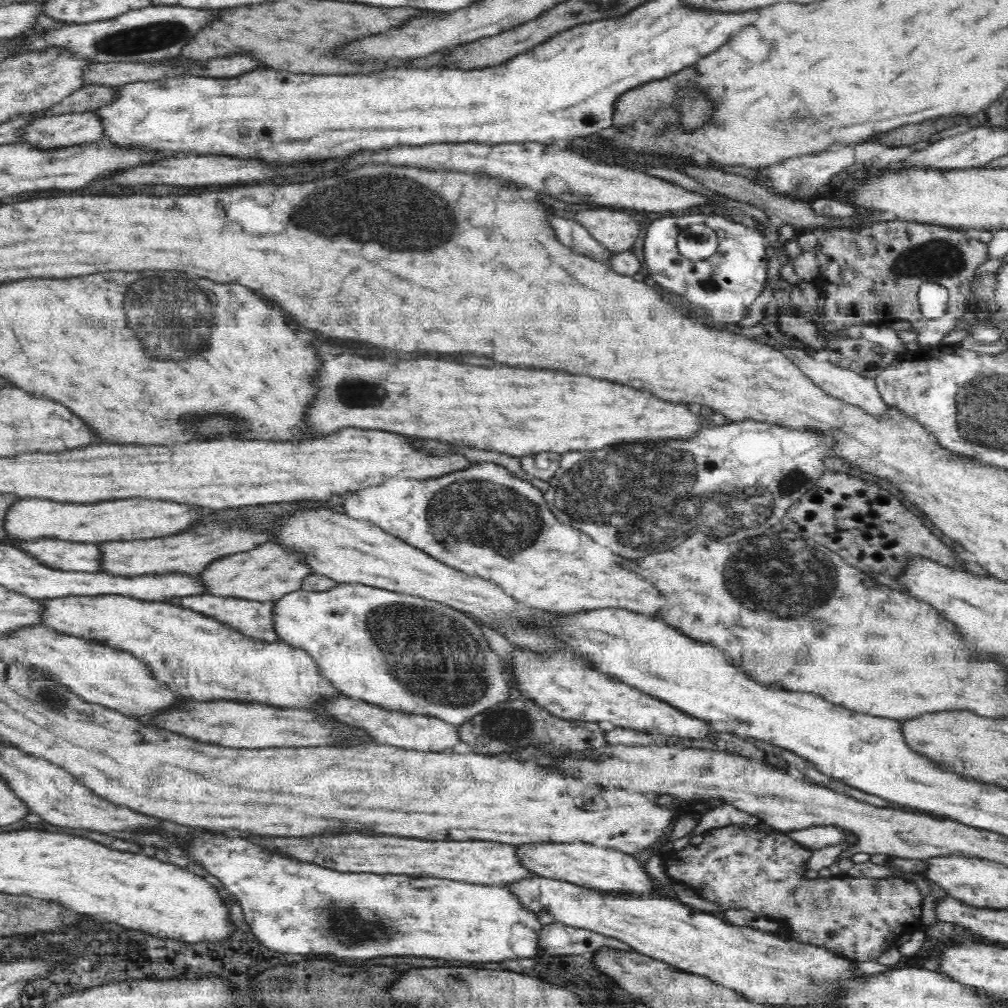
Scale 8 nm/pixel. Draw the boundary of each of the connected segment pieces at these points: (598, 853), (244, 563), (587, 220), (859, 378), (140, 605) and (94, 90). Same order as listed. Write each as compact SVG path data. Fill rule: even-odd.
M528 842L513 846L513 855L522 869L532 875L555 878L598 890L636 891L652 894L656 883L645 871L643 862L631 854L592 842Z
M266 542L257 544L252 550L228 554L224 558L214 560L196 574L196 580L202 584L204 592L212 596L236 596L256 602L273 602L282 598L284 594L298 590L310 573L312 572L309 568L296 562L292 556L286 556L278 546Z
M600 210L578 211L575 220L584 225L594 240L612 252L629 252L640 238L640 224L622 210Z
M774 342L772 348L788 358L808 378L811 378L811 380L820 386L820 388L823 388L827 394L830 394L835 398L840 398L852 405L859 406L860 408L867 410L869 413L880 415L884 412L886 404L882 401L882 398L878 393L875 379L864 378L864 376L857 372L829 362L829 360L825 359L821 354L810 356L810 354L806 352L807 348L802 348L802 346L782 344L782 342L776 344L776 342Z
M70 594L70 596L48 597L38 601L40 601L41 608L39 623L42 626L46 626L49 629L55 630L56 632L62 634L85 638L90 642L108 646L114 650L122 651L135 656L142 664L146 665L147 672L156 682L161 682L161 684L168 688L168 690L171 690L174 694L180 697L192 697L193 699L201 701L221 698L240 699L240 701L262 701L265 703L270 703L271 705L290 708L304 708L316 711L316 713L324 713L315 706L316 698L321 697L322 695L340 693L329 680L326 680L326 678L318 672L313 658L309 657L303 650L292 648L284 642L268 643L248 638L247 636L240 634L237 630L230 629L228 626L222 625L221 622L213 621L211 618L206 618L205 616L193 613L190 610L180 610L180 608L176 608L176 606L170 606L170 604L152 602L152 600L146 600L134 596L126 596L126 594L96 594L96 596L90 596L90 594Z
M84 86L64 98L55 109L47 114L60 113L87 113L96 107L102 106L112 96L113 87L108 86Z

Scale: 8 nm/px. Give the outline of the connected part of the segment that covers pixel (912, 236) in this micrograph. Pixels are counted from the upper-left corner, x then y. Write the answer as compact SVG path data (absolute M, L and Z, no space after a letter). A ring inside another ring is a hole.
M892 222L892 224L874 224L872 228L864 230L846 230L834 228L823 232L818 246L813 248L820 261L820 274L813 280L816 288L821 290L824 297L823 320L826 331L837 333L850 331L861 325L876 325L877 327L890 326L892 322L906 320L910 322L912 329L916 329L920 335L918 342L922 347L928 345L937 346L942 343L952 330L966 327L964 318L968 318L969 284L974 272L980 264L984 263L987 245L978 241L975 235L968 230L952 230L950 226L944 226L942 230L938 226L924 226L924 224L904 224L904 222ZM924 282L940 284L949 290L948 310L937 319L929 319L922 313L918 300L919 288Z

